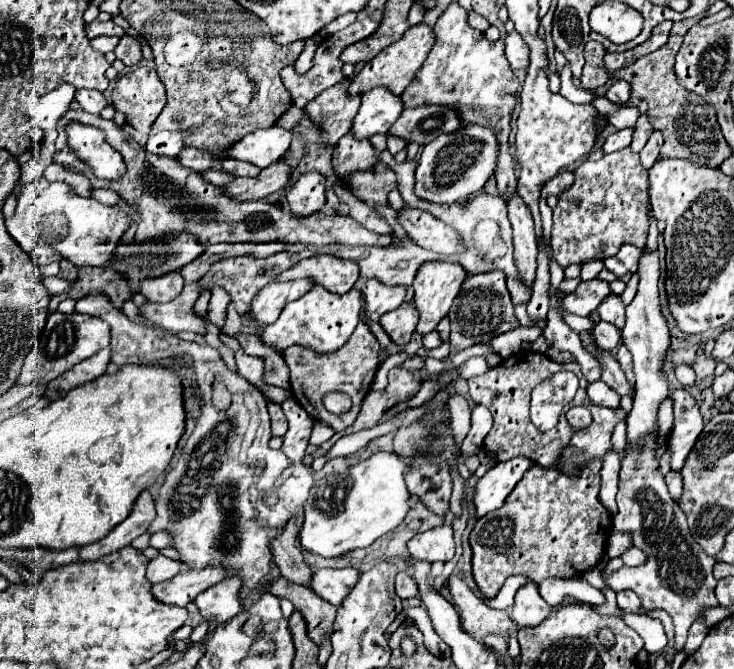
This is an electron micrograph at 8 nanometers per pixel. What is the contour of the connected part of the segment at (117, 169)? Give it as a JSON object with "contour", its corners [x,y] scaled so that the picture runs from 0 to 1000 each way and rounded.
{"contour":[[[94,184],[89,193],[94,202],[94,220],[127,253],[138,268],[162,268],[170,259],[165,232],[140,211],[140,199],[129,190],[110,184]]]}

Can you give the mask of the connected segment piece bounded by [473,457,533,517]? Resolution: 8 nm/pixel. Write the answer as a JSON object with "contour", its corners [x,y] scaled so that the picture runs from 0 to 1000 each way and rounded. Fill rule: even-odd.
{"contour":[[[702,683],[688,692],[677,692],[669,704],[663,704],[650,719],[650,728],[647,728],[647,743],[644,743],[647,770],[658,773],[666,764],[680,761],[723,695],[726,695],[723,686]]]}

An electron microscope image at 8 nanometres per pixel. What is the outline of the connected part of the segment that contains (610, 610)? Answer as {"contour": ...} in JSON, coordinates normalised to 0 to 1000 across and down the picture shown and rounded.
{"contour":[[[824,879],[822,886],[824,889],[826,898],[820,904],[809,904],[813,915],[819,919],[843,921],[843,910],[839,900],[839,886],[828,879]]]}

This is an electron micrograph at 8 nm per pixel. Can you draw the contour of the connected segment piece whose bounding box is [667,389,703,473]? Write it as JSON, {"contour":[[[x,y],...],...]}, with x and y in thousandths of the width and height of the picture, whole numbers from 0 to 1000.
{"contour":[[[920,581],[917,599],[920,599],[920,635],[909,662],[917,674],[914,701],[925,707],[928,698],[933,695],[939,674],[944,671],[944,662],[958,644],[958,623],[952,617],[950,599],[933,581]]]}

